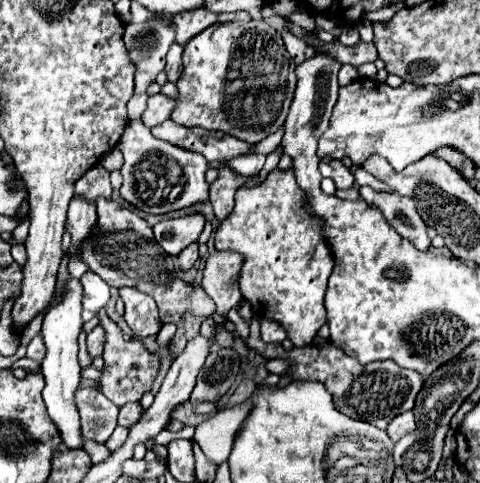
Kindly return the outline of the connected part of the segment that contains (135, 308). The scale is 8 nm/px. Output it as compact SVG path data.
M121 288L119 296L125 302L125 322L137 338L157 336L161 330L161 320L157 314L157 304L149 294L137 292L135 288Z

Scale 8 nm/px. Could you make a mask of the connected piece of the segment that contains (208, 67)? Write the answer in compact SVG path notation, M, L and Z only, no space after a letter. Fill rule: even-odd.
M255 20L213 24L213 28L205 28L201 36L195 36L193 40L189 40L189 44L185 44L183 66L185 66L183 74L175 84L179 88L175 110L171 114L171 120L175 124L187 128L199 126L205 130L217 130L235 136L247 144L257 144L269 134L283 128L297 84L295 80L297 64L289 58L281 34L277 34L269 24Z

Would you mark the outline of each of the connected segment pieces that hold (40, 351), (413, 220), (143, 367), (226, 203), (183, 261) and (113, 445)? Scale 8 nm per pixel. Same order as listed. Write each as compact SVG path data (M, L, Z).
M35 336L35 338L31 340L31 344L27 346L27 356L29 356L31 360L35 360L35 362L41 362L41 360L43 360L43 356L45 356L45 346L41 344L41 336Z
M369 186L359 188L361 196L371 204L377 206L387 222L405 238L409 240L417 250L429 250L431 240L427 236L427 226L423 218L417 212L415 200L403 198L399 194L385 194L385 192L375 192Z
M101 310L99 316L101 316L101 324L103 324L105 332L107 332L105 352L103 352L105 366L101 370L101 378L97 380L99 392L103 396L107 396L117 406L125 406L127 402L139 402L141 396L145 392L149 392L151 386L153 386L153 380L155 380L155 376L159 372L159 366L161 366L161 356L149 352L143 346L141 340L125 342L123 336L121 336L121 328L105 314L105 310Z
M227 168L219 170L219 178L211 184L211 204L215 210L217 224L221 224L233 212L235 188L239 188L245 180L247 180L245 176L239 176L233 170Z
M191 244L189 248L185 248L185 252L181 252L181 256L177 256L177 264L179 264L179 268L181 268L183 272L189 270L189 268L193 268L197 260L199 260L197 244Z
M117 426L115 428L115 432L111 434L111 438L107 440L107 448L109 450L117 450L117 446L121 446L125 440L127 440L127 434L129 434L129 430L127 428L123 428L123 426Z

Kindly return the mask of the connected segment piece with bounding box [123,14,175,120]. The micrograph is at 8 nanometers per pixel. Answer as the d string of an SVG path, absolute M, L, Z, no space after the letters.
M155 14L153 18L149 18L143 24L127 24L125 26L125 32L123 32L123 42L125 42L125 48L129 52L129 58L133 60L135 68L137 68L137 72L135 72L135 94L129 100L127 110L129 110L129 118L131 120L139 120L141 118L141 112L147 106L147 98L149 98L147 96L147 88L149 88L149 84L155 82L155 76L165 68L167 50L175 42L175 26L173 26L173 20L171 20L171 16Z

